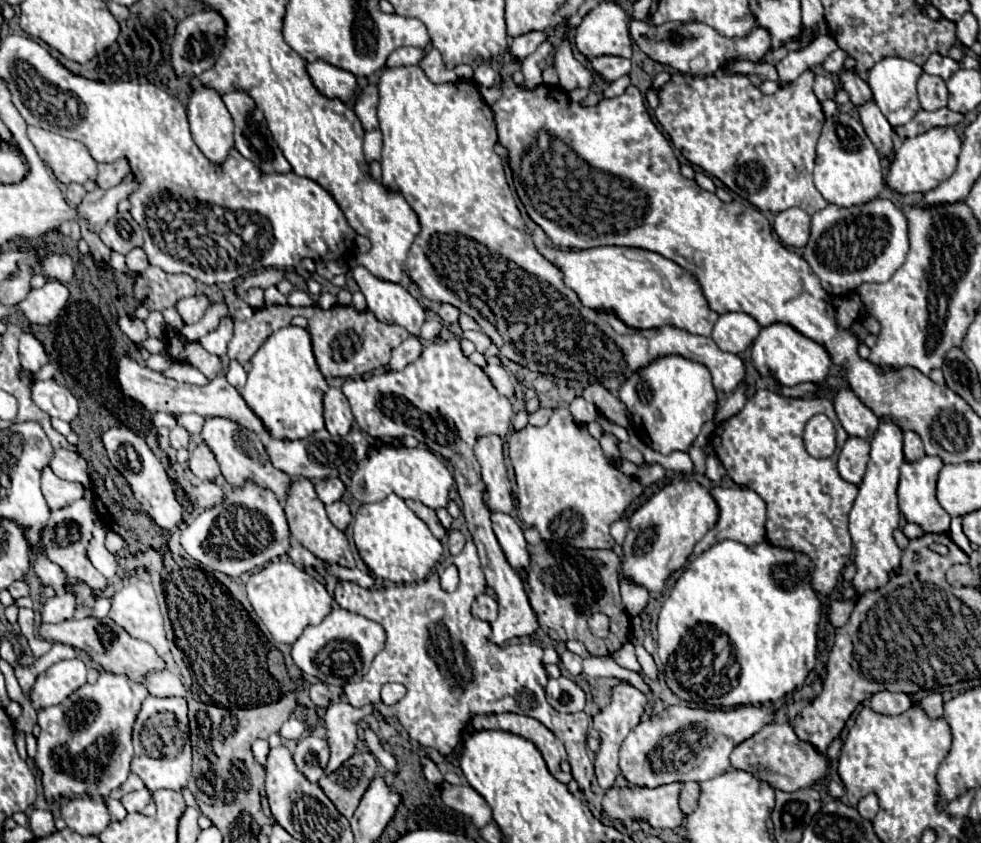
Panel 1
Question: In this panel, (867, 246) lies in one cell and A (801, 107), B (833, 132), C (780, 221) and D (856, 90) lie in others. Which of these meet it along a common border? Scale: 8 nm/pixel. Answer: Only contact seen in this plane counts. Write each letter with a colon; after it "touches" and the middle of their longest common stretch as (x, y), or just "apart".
A: touches (819, 210)
B: touches (854, 205)
C: touches (809, 234)
D: apart

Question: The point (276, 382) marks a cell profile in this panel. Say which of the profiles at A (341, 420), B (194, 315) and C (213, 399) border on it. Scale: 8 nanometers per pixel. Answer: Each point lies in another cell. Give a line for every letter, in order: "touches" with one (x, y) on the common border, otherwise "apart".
A: touches (322, 408)
B: apart
C: touches (253, 412)

